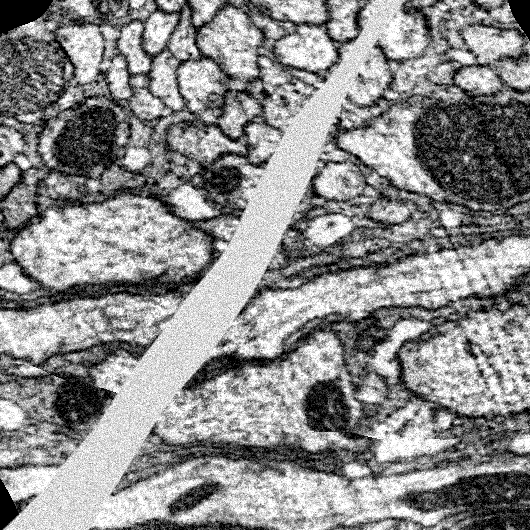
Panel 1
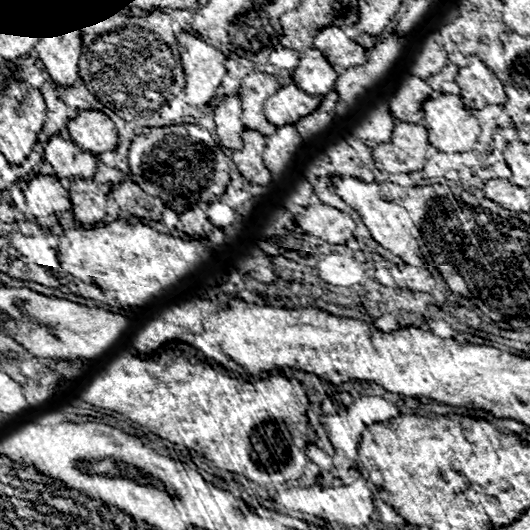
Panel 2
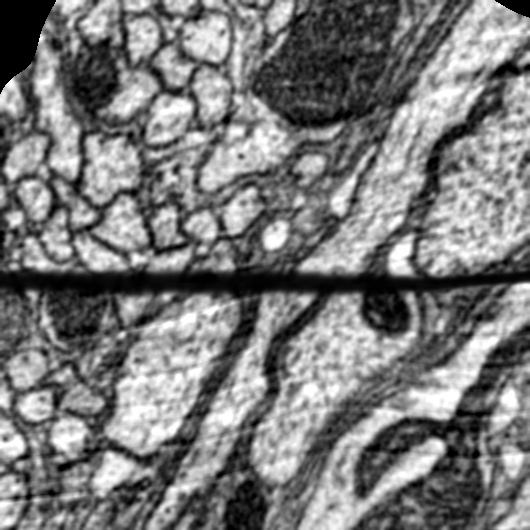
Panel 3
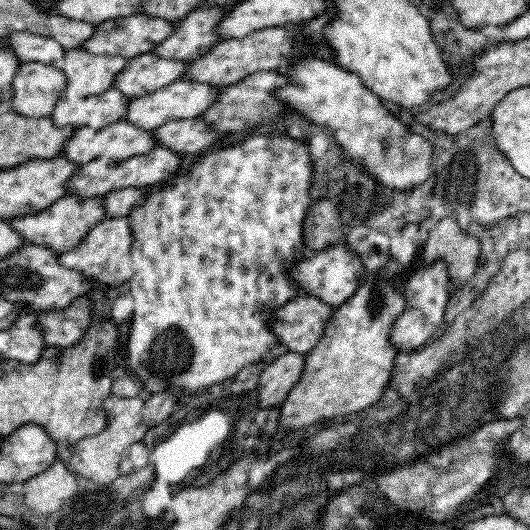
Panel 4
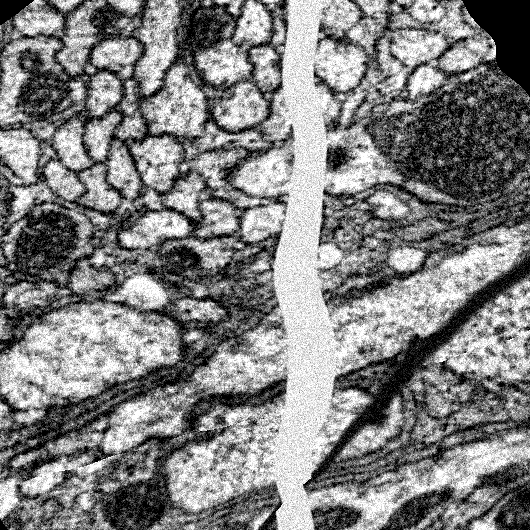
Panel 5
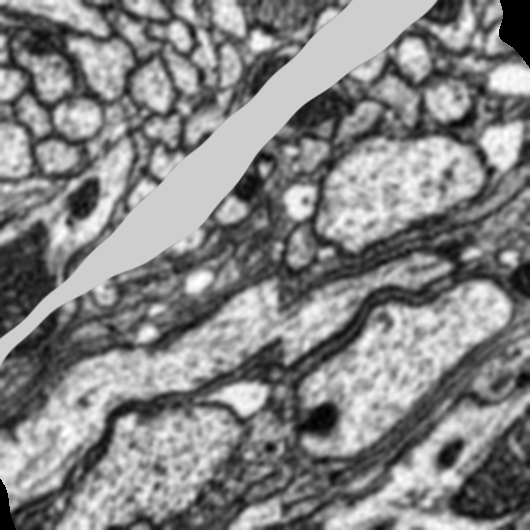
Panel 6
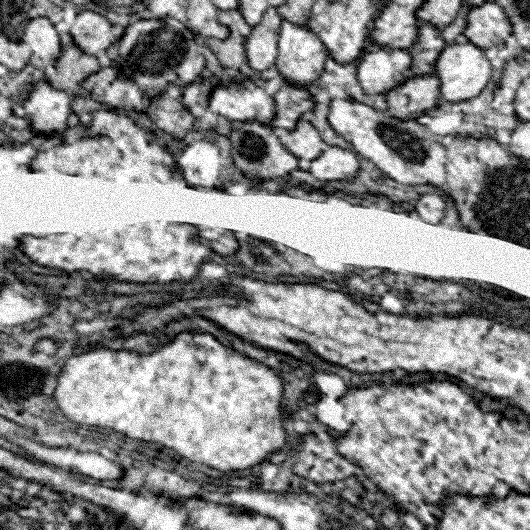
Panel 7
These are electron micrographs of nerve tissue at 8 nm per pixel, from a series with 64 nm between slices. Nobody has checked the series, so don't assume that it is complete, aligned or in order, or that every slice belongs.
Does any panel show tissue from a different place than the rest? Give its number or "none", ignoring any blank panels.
4

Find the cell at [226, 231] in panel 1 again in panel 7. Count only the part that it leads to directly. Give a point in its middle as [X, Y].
[210, 233]

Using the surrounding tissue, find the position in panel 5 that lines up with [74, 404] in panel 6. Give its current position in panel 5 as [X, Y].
[526, 245]

